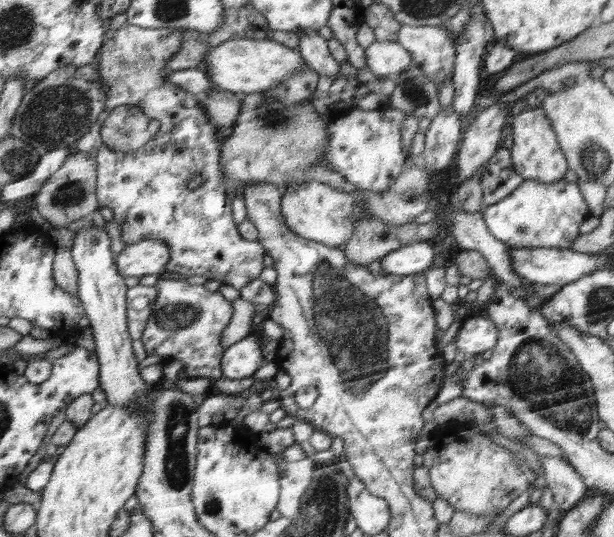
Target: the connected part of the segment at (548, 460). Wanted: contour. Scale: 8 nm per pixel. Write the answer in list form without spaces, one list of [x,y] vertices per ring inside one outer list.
[[[537,454],[545,473],[546,487],[551,489],[560,516],[571,510],[587,493],[588,487],[575,468],[560,456]]]

